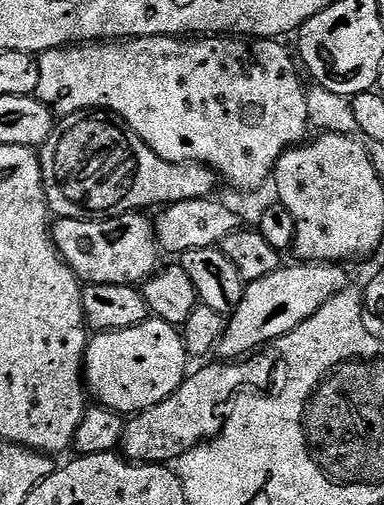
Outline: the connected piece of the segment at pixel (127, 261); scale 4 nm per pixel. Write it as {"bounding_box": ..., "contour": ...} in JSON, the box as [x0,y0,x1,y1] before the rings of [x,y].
{"bounding_box":[51,213,159,287],"contour":[[[130,213],[114,219],[57,219],[51,227],[53,244],[57,246],[61,260],[77,274],[82,284],[98,283],[99,285],[127,285],[128,287],[141,285],[145,280],[152,279],[159,270],[159,264],[157,264],[159,244],[155,223],[147,216],[148,214],[145,213]]]}

